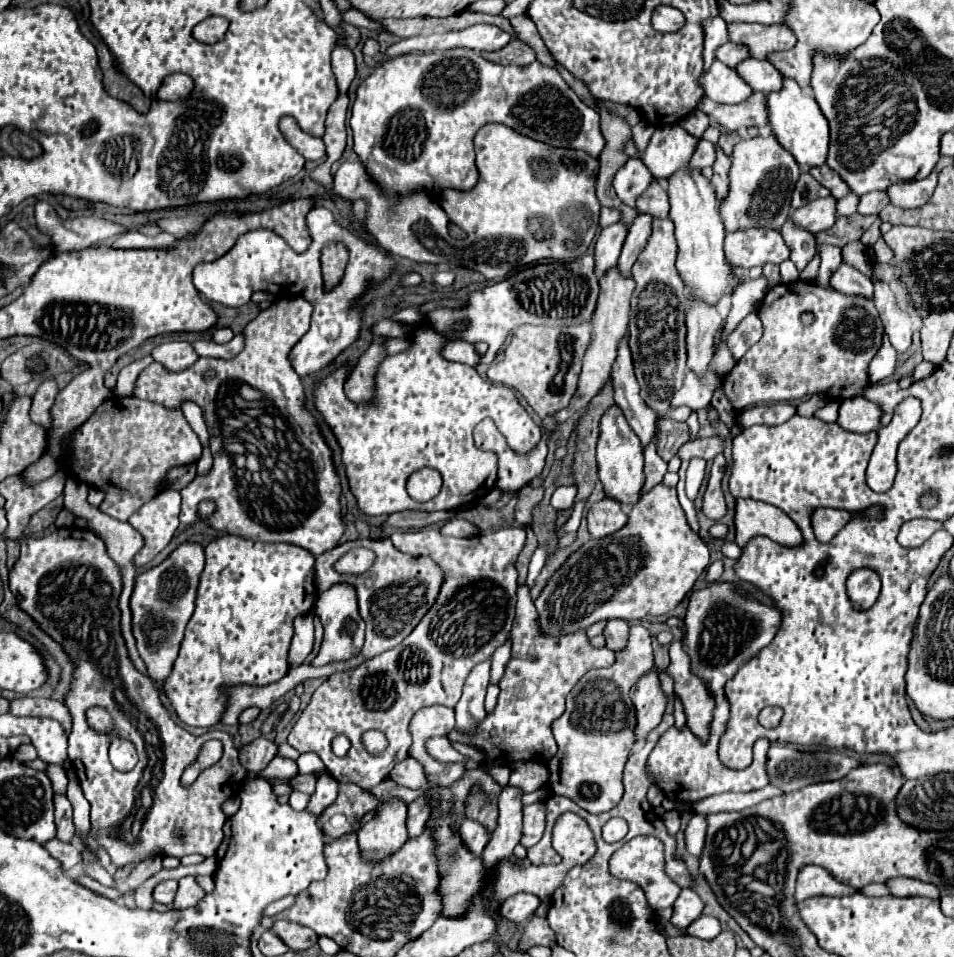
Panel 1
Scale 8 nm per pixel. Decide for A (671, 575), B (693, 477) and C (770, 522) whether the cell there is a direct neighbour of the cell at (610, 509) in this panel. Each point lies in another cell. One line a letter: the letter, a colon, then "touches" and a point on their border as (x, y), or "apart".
A: touches (615, 531)
B: apart
C: apart

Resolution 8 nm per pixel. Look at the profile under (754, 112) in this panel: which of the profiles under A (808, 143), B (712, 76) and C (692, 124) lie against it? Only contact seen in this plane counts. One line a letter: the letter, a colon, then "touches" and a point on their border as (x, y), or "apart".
A: touches (767, 108)
B: touches (727, 103)
C: touches (705, 114)

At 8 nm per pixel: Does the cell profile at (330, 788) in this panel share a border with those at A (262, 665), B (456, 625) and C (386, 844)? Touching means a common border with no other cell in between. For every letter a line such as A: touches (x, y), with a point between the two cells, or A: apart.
A: apart
B: touches (333, 777)
C: apart

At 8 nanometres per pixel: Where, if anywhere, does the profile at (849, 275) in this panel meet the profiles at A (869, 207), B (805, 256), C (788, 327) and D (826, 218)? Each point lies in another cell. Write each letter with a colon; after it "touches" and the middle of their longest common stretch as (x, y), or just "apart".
A: apart
B: apart
C: touches (849, 294)
D: apart

